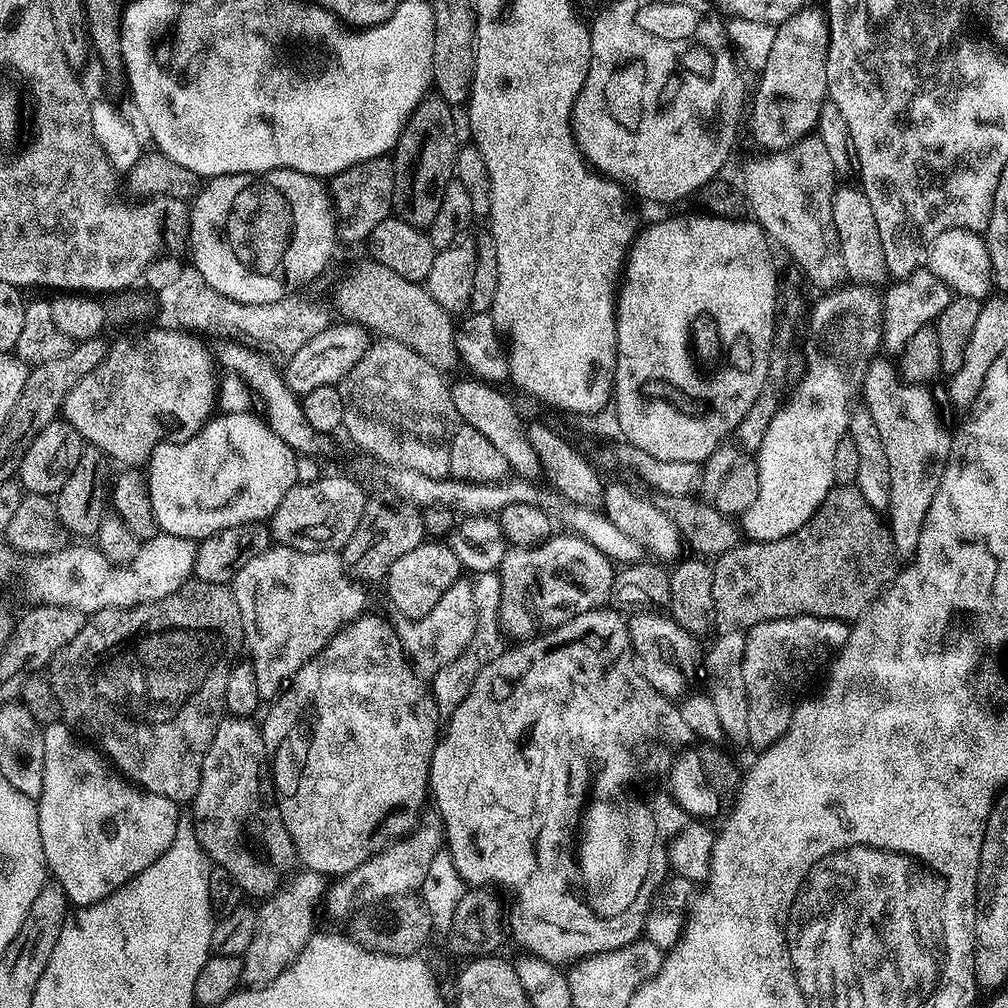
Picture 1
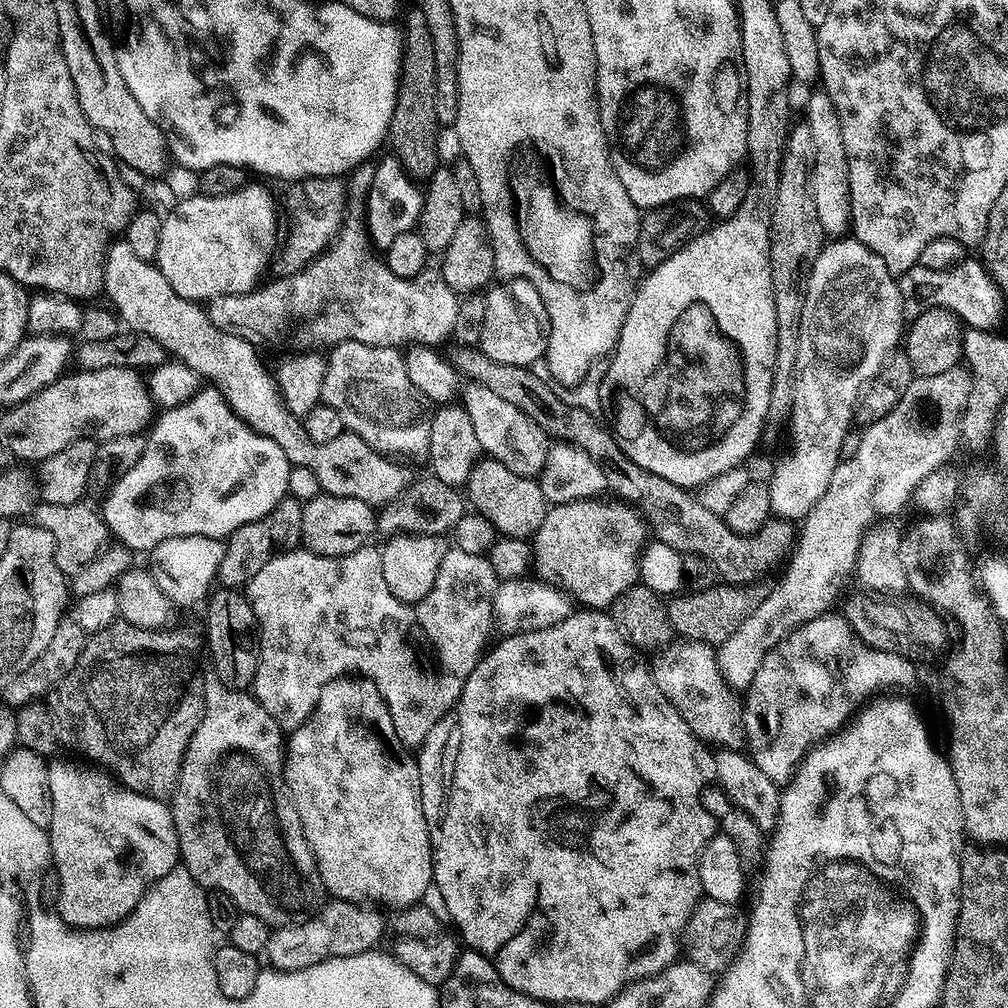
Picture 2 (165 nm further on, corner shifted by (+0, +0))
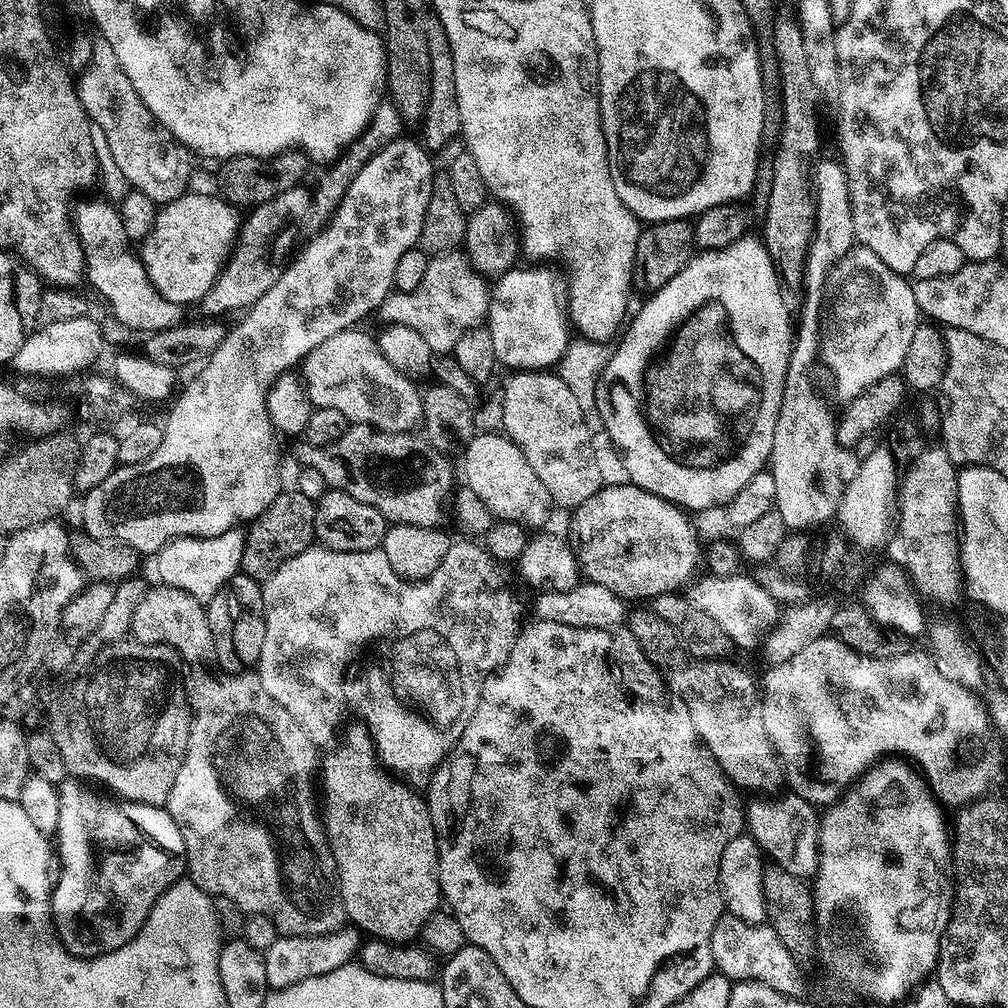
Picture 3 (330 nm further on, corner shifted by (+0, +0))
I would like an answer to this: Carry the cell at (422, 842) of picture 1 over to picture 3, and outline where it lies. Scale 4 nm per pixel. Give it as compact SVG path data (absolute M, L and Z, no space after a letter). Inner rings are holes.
M345 926L337 932L322 936L277 935L274 946L270 946L263 953L269 989L283 990L306 978L318 978L318 974L330 974L330 970L338 970L344 964L353 963L361 943L362 933L355 926Z

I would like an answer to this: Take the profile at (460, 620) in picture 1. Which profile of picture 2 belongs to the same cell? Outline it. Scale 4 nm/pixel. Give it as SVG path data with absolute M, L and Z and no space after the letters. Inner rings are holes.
M365 546L345 556L319 556L316 552L307 550L282 552L274 558L270 558L270 562L266 562L266 566L262 566L262 570L258 570L258 574L254 574L252 581L246 585L248 604L256 615L255 627L258 629L260 637L260 661L256 676L252 679L250 692L262 706L262 710L266 710L266 714L270 714L270 718L274 718L274 722L278 722L280 731L285 734L292 733L298 726L302 726L302 722L306 722L306 718L310 718L322 690L331 680L349 674L359 674L365 680L374 681L378 686L378 690L390 710L400 740L406 746L419 746L429 739L428 735L435 730L436 723L447 712L449 715L459 703L462 690L466 686L474 666L480 661L481 655L485 651L486 645L484 643L487 642L488 635L494 632L492 603L498 578L494 574L494 566L490 566L487 555L468 554L455 546L449 547L446 558L442 558L442 566L438 570L438 578L436 579L436 588L432 593L421 600L419 604L403 604L401 600L394 598L394 594L390 594L390 586L386 586L386 578L382 578L380 548L372 547Z

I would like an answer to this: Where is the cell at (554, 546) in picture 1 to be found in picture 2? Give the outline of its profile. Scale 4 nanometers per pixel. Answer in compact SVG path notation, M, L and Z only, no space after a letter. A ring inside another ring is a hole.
M591 498L551 505L546 518L542 518L542 526L538 526L536 535L530 540L531 546L538 546L538 556L540 560L544 560L544 570L552 570L552 576L558 574L564 584L572 584L564 595L588 610L611 609L615 600L637 583L640 554L646 543L645 521L633 505L627 502L603 504L602 500Z

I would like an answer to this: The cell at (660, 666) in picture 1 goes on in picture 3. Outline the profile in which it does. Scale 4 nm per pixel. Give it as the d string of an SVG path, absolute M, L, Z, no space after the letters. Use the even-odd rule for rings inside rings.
M728 658L715 660L693 659L685 667L675 695L690 710L690 722L694 722L696 735L700 737L737 789L749 788L756 794L776 794L785 783L784 765L776 755L776 747L766 734L766 722L762 718L762 692L744 668L731 664Z

